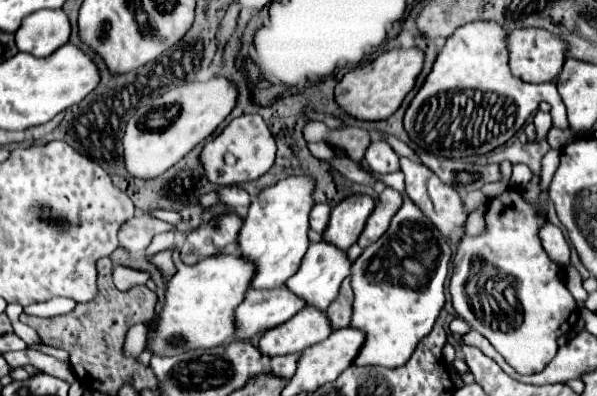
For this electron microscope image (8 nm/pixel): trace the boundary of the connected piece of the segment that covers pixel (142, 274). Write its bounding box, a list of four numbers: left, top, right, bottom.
[112,265,150,291]

